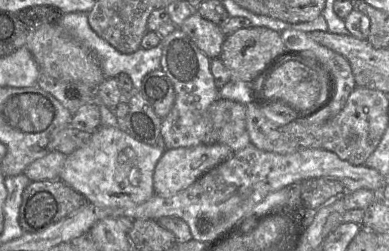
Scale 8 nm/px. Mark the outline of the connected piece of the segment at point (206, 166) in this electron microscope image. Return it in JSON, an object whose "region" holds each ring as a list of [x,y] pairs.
{"region":[[[219,143],[165,150],[154,170],[154,195],[170,197],[187,189],[233,154],[229,146]]]}

